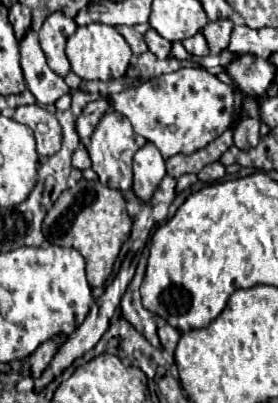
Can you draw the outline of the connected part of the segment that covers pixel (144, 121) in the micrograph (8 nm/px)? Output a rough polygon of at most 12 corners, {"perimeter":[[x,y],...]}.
{"perimeter":[[201,66],[107,96],[165,160],[231,126],[233,88]]}

